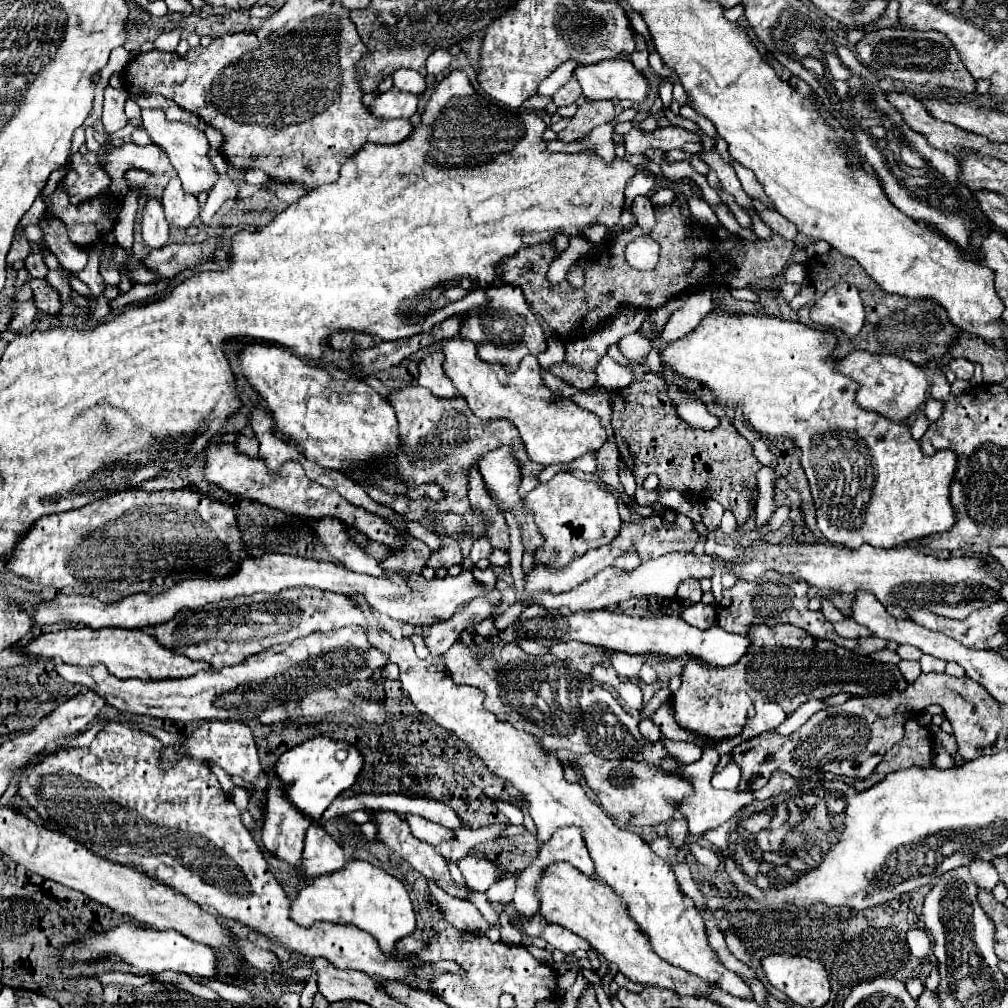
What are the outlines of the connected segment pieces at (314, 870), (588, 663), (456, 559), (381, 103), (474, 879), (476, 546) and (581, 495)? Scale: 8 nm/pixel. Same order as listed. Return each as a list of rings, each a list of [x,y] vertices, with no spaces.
[[[312,824],[306,832],[304,854],[298,866],[300,882],[312,880],[322,874],[330,874],[340,870],[346,864],[342,846],[318,824]]]
[[[560,642],[550,646],[548,653],[570,660],[582,674],[590,674],[596,664],[604,664],[606,668],[612,666],[610,658],[606,656],[606,650],[600,650],[596,646],[582,644],[582,642]]]
[[[446,538],[444,548],[440,552],[432,552],[432,556],[428,560],[428,566],[430,568],[450,568],[454,564],[462,564],[462,554],[460,554],[458,542]]]
[[[390,88],[388,92],[376,96],[370,106],[370,114],[378,120],[394,120],[394,118],[410,118],[418,110],[418,98],[410,92],[402,92],[398,88]]]
[[[478,856],[462,858],[458,862],[458,868],[462,870],[468,888],[478,892],[486,892],[494,882],[506,878],[506,870],[500,864],[490,862],[486,858],[478,858]]]
[[[482,537],[473,543],[469,559],[473,563],[477,563],[480,559],[488,558],[492,553],[492,550],[492,545],[488,542],[488,539],[486,537]]]
[[[556,474],[550,482],[538,484],[532,492],[526,494],[523,502],[526,510],[536,516],[536,522],[542,526],[540,530],[546,536],[546,544],[536,552],[538,562],[552,562],[554,566],[562,568],[588,550],[612,542],[620,532],[622,520],[618,514],[616,494],[600,488],[594,482],[584,482],[572,474]]]

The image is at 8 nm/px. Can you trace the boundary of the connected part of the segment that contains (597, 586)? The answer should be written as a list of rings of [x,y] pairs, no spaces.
[[[662,554],[662,558],[654,558],[650,562],[642,562],[634,570],[620,570],[620,568],[606,568],[594,578],[582,582],[570,592],[560,592],[560,594],[550,594],[550,592],[534,592],[534,604],[542,604],[546,610],[558,610],[558,608],[568,608],[572,612],[580,610],[600,610],[608,608],[610,604],[624,602],[628,598],[642,598],[642,596],[654,596],[660,600],[670,600],[676,596],[676,590],[682,582],[688,580],[704,580],[712,578],[714,568],[712,568],[712,556],[708,554]]]

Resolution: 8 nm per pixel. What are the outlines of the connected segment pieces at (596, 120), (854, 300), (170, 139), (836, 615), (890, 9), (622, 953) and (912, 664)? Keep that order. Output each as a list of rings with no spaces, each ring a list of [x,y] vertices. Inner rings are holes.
[[[598,100],[598,102],[586,102],[578,108],[578,112],[574,114],[572,122],[568,124],[568,128],[564,128],[562,132],[558,132],[556,140],[562,142],[576,142],[576,140],[584,140],[590,136],[590,132],[598,126],[598,124],[606,124],[612,122],[616,118],[614,114],[614,104],[610,100]]]
[[[836,284],[810,308],[810,318],[814,324],[824,328],[836,328],[846,332],[850,338],[858,336],[864,324],[864,306],[858,296],[856,286]]]
[[[148,108],[148,110],[142,110],[142,122],[144,122],[144,128],[150,136],[150,140],[154,144],[158,144],[166,156],[170,158],[172,166],[176,168],[178,172],[178,178],[182,180],[182,186],[186,192],[198,196],[202,192],[210,192],[218,180],[218,170],[216,166],[208,160],[208,140],[204,136],[204,132],[200,132],[198,128],[194,126],[186,126],[182,122],[168,122],[164,112],[160,108]]]
[[[822,600],[822,606],[820,606],[820,612],[830,620],[830,622],[838,622],[838,620],[844,620],[842,612],[838,612],[838,608],[832,606],[832,602],[828,600]]]
[[[891,1],[888,3],[884,16],[882,16],[882,18],[880,18],[876,24],[872,24],[872,26],[864,26],[864,28],[858,28],[858,30],[872,32],[879,28],[892,28],[898,21],[898,10],[899,3],[896,1]]]
[[[562,862],[548,866],[536,888],[540,896],[540,912],[548,922],[560,924],[566,930],[588,940],[590,946],[598,950],[598,954],[610,960],[632,982],[672,990],[678,996],[706,996],[716,988],[714,984],[702,982],[702,978],[658,958],[646,934],[630,918],[626,906],[622,906],[622,898],[616,898],[610,886],[600,884],[576,870],[574,866]]]
[[[901,660],[897,666],[908,683],[914,682],[922,672],[919,661]]]

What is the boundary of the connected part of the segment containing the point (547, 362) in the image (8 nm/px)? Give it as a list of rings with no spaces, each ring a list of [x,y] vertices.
[[[546,332],[546,350],[542,354],[538,354],[538,362],[542,368],[550,368],[552,364],[558,364],[564,360],[564,344],[558,342],[556,338],[552,338],[550,332]]]

